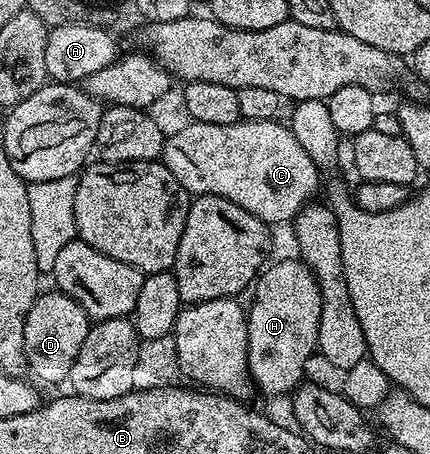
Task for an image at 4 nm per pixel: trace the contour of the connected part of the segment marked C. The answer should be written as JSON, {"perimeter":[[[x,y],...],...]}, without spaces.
{"perimeter":[[[278,120],[245,121],[221,125],[199,121],[189,121],[179,131],[164,140],[162,162],[179,183],[192,196],[215,194],[226,197],[230,202],[237,203],[250,214],[261,219],[266,225],[273,223],[294,222],[295,216],[312,204],[315,192],[320,192],[319,176],[321,170],[313,159],[306,154],[304,147],[298,143],[290,128]]]}

